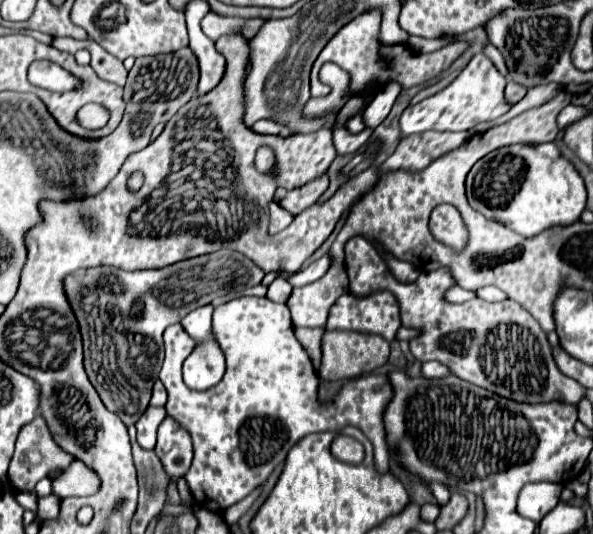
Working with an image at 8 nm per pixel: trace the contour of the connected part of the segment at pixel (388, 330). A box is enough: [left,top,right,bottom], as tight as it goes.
[327,292,401,340]

